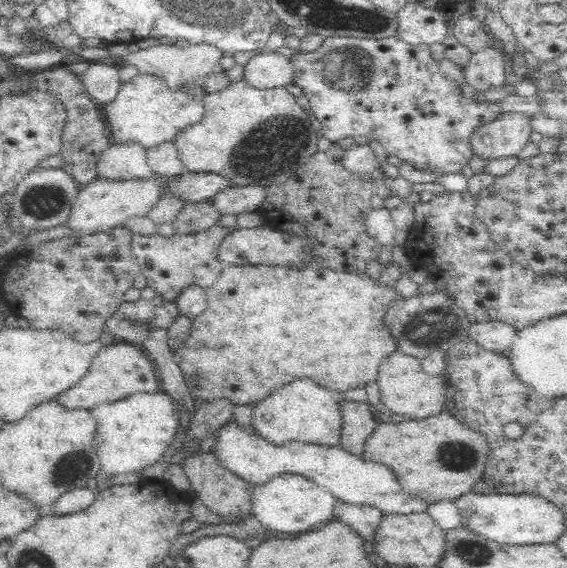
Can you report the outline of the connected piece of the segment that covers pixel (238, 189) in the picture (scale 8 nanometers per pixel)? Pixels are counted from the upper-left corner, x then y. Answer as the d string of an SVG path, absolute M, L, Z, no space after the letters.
M234 186L224 189L212 201L222 215L261 211L268 196L268 186Z

